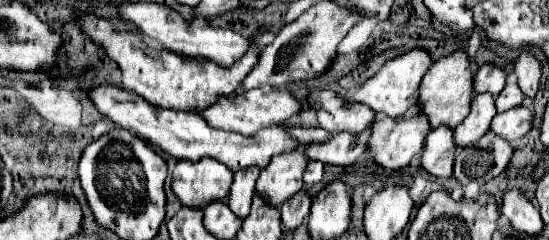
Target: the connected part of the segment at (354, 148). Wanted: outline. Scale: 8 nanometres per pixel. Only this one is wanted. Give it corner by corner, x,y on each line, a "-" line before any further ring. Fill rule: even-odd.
368,128
360,136
352,136
348,132
336,134
326,144
310,144
304,150
306,160
318,160
322,164
332,166
352,166
366,160
366,140
370,138
372,128

